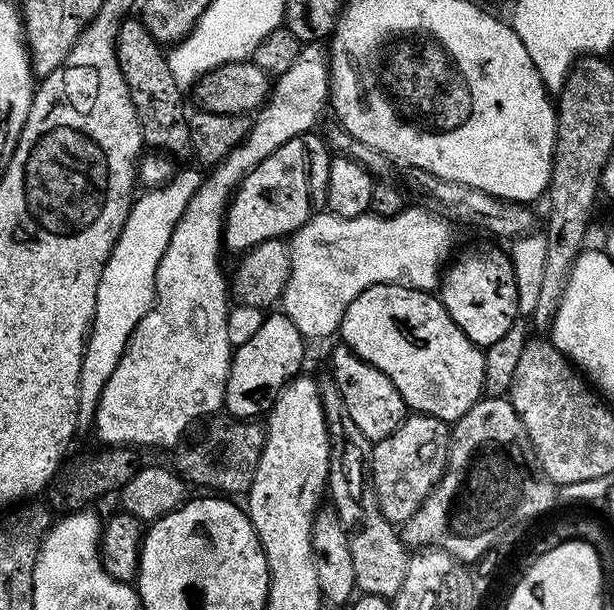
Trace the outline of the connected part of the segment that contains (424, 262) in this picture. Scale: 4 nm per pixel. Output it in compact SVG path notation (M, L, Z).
M405 206L397 215L373 215L365 213L347 219L337 217L324 209L313 214L298 230L290 236L292 268L286 281L282 311L294 321L305 340L324 339L327 335L335 336L340 330L340 322L346 313L346 305L358 297L370 285L379 283L401 283L419 291L435 292L442 278L440 262L452 251L453 224L435 210L427 206Z

